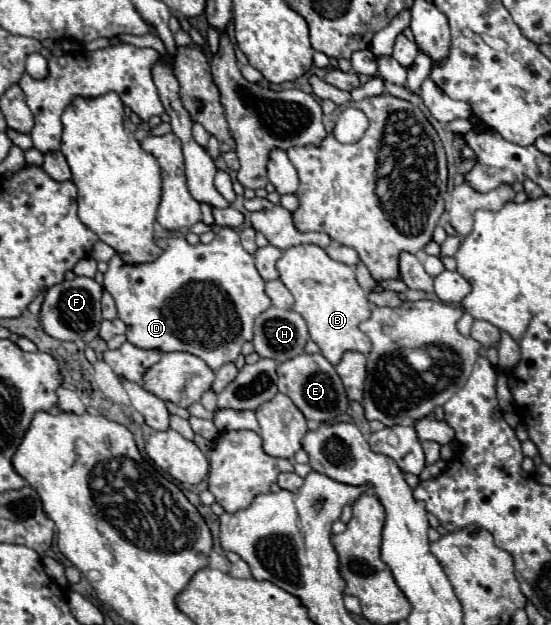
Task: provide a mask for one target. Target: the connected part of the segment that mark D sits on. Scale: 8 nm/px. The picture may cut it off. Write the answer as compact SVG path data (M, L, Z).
M222 227L216 231L216 237L212 243L204 245L204 243L198 243L198 245L190 245L184 237L166 237L166 239L158 239L158 247L162 249L162 255L158 259L154 259L152 263L126 263L122 259L122 255L114 255L110 261L108 261L108 271L104 273L104 289L114 297L116 301L116 307L118 307L118 317L126 323L126 339L140 347L140 349L152 349L152 351L162 351L162 353L168 353L168 351L186 351L186 353L192 353L200 359L204 359L208 363L208 367L212 371L218 371L222 365L226 363L234 363L236 357L240 355L240 347L246 343L246 341L252 341L252 327L254 327L254 319L266 311L270 307L270 297L264 293L264 279L258 275L256 267L254 267L254 255L250 255L240 239L238 239L238 233L234 229L228 229L228 227Z

